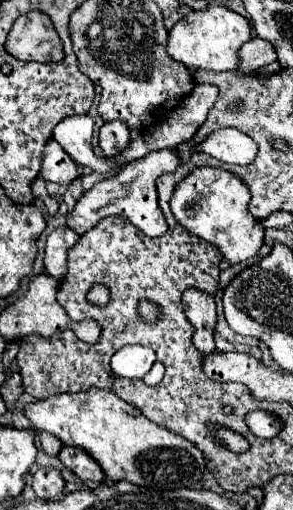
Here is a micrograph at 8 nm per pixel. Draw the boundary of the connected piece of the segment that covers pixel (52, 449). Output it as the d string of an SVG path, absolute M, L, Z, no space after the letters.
M40 432L38 436L40 436L42 450L44 450L48 456L58 456L58 452L62 450L64 444L62 444L56 436L52 436L52 434L48 434L48 432Z

